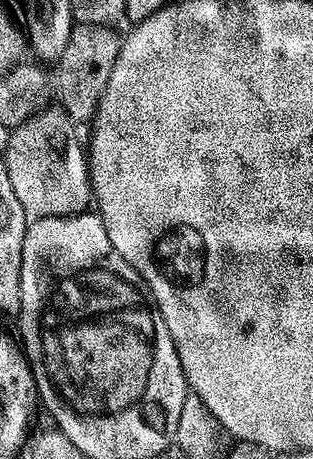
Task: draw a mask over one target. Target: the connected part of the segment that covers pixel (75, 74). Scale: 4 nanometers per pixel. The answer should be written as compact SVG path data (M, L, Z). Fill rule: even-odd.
M78 23L72 24L71 26L71 34L69 35L69 43L65 43L65 51L61 51L61 55L59 56L59 60L54 62L53 69L55 69L55 93L59 96L58 104L67 112L69 115L69 119L76 123L84 123L90 122L95 113L95 105L99 102L99 96L103 93L103 88L105 87L105 83L109 77L109 71L113 71L113 63L117 59L117 55L119 54L119 47L121 44L120 34L115 34L116 30L109 25L81 25Z

